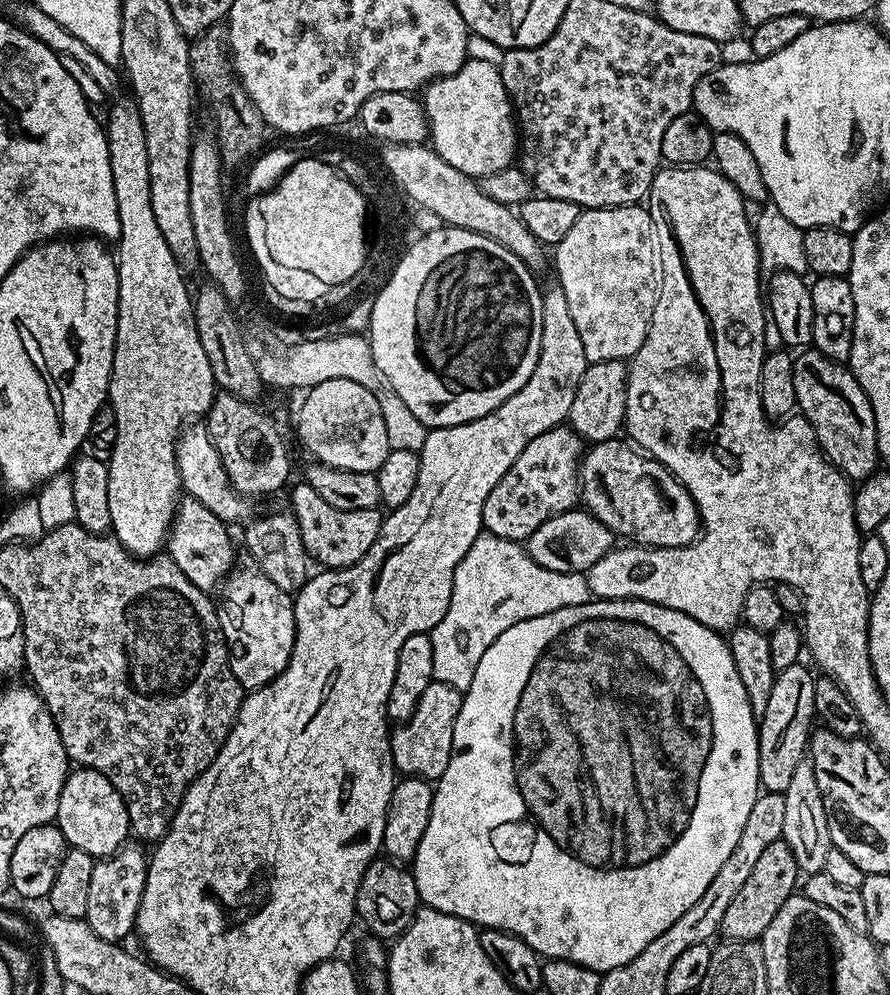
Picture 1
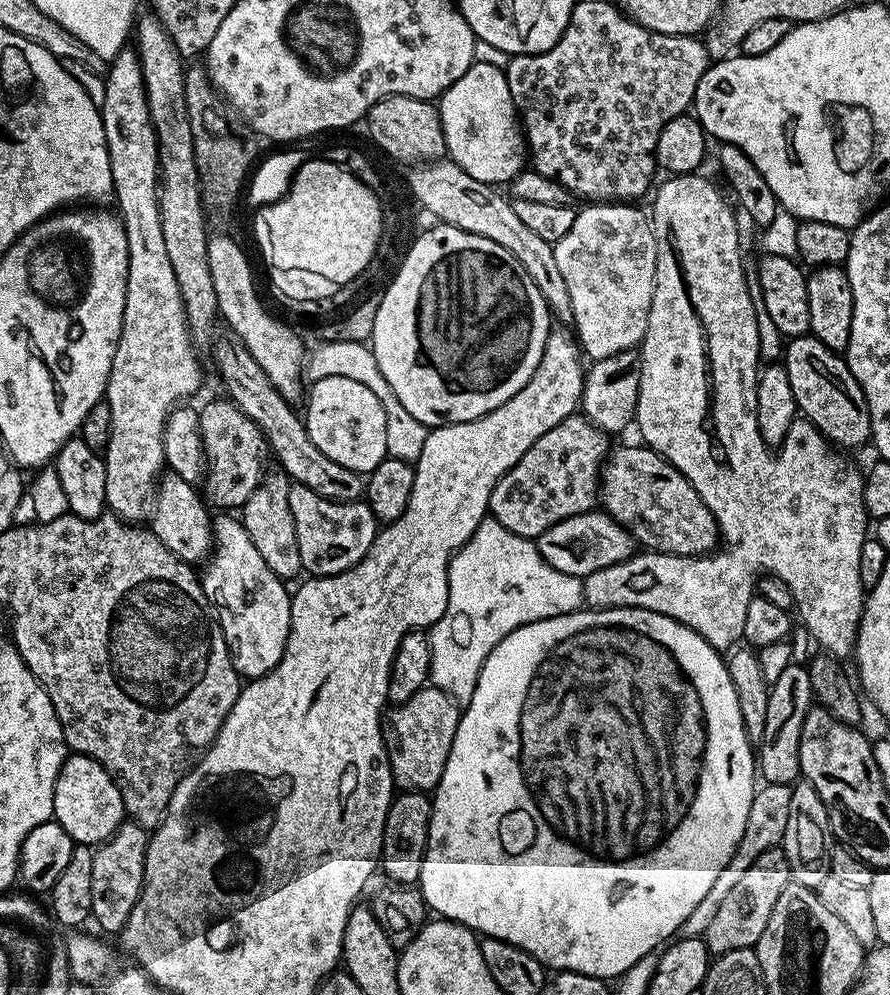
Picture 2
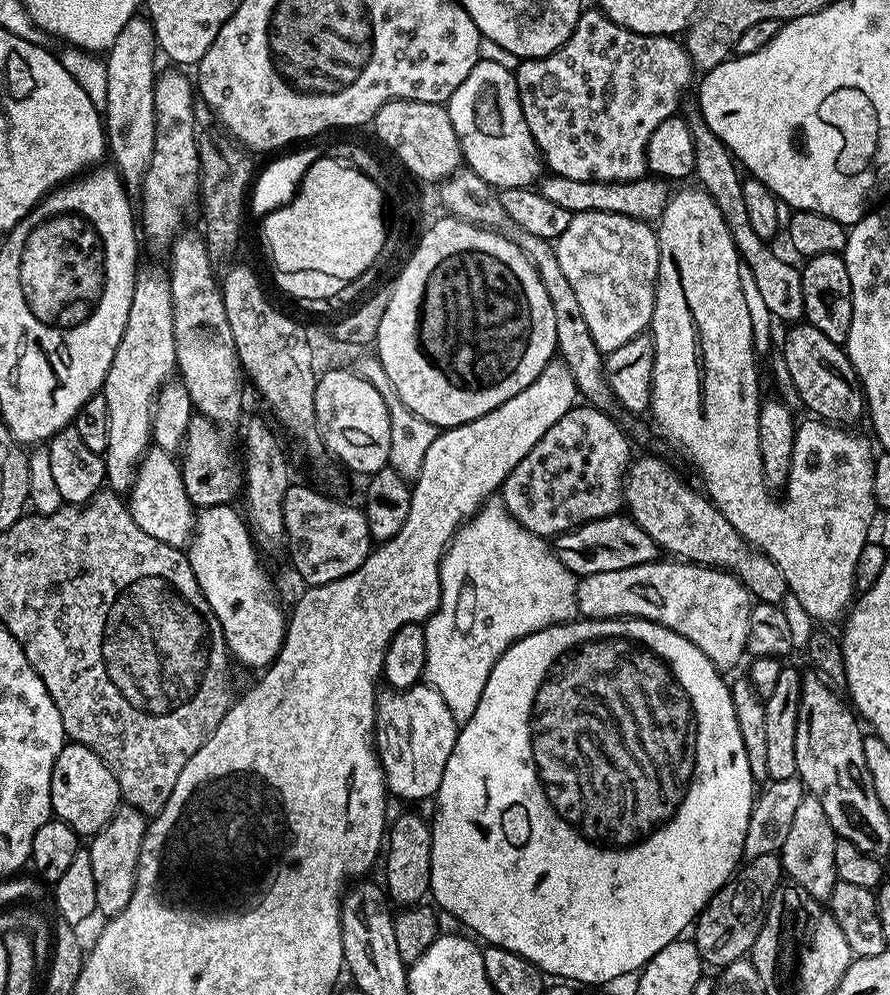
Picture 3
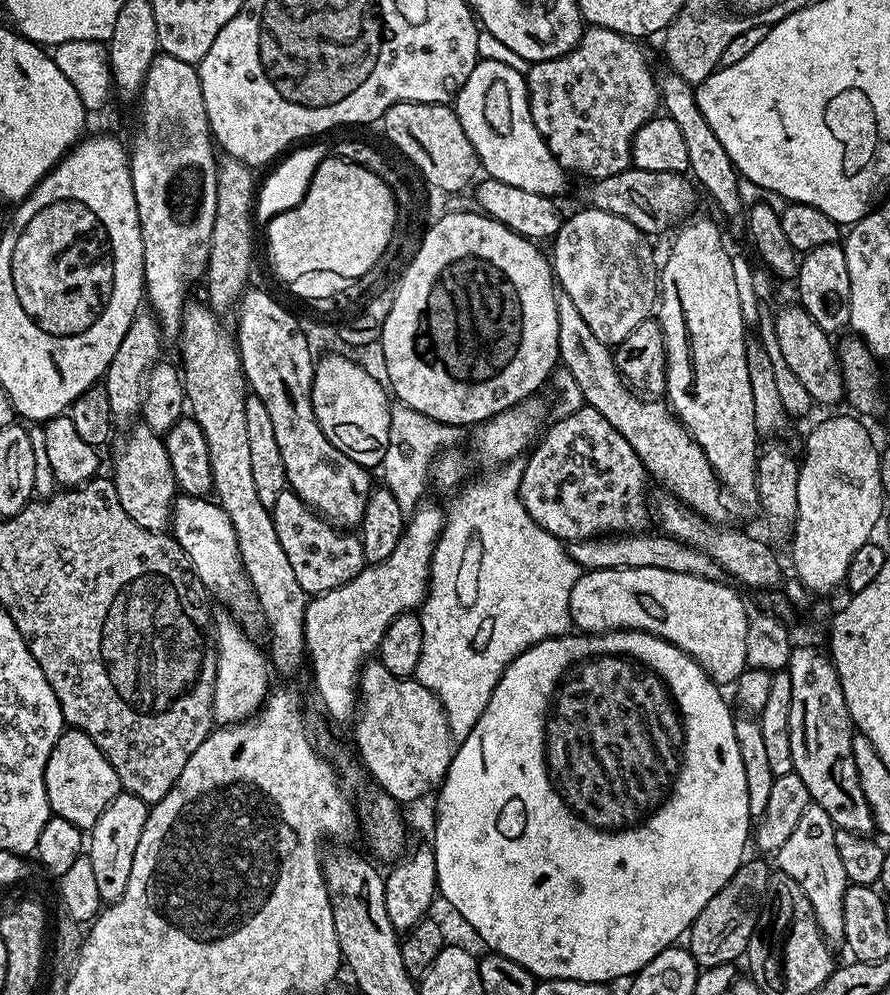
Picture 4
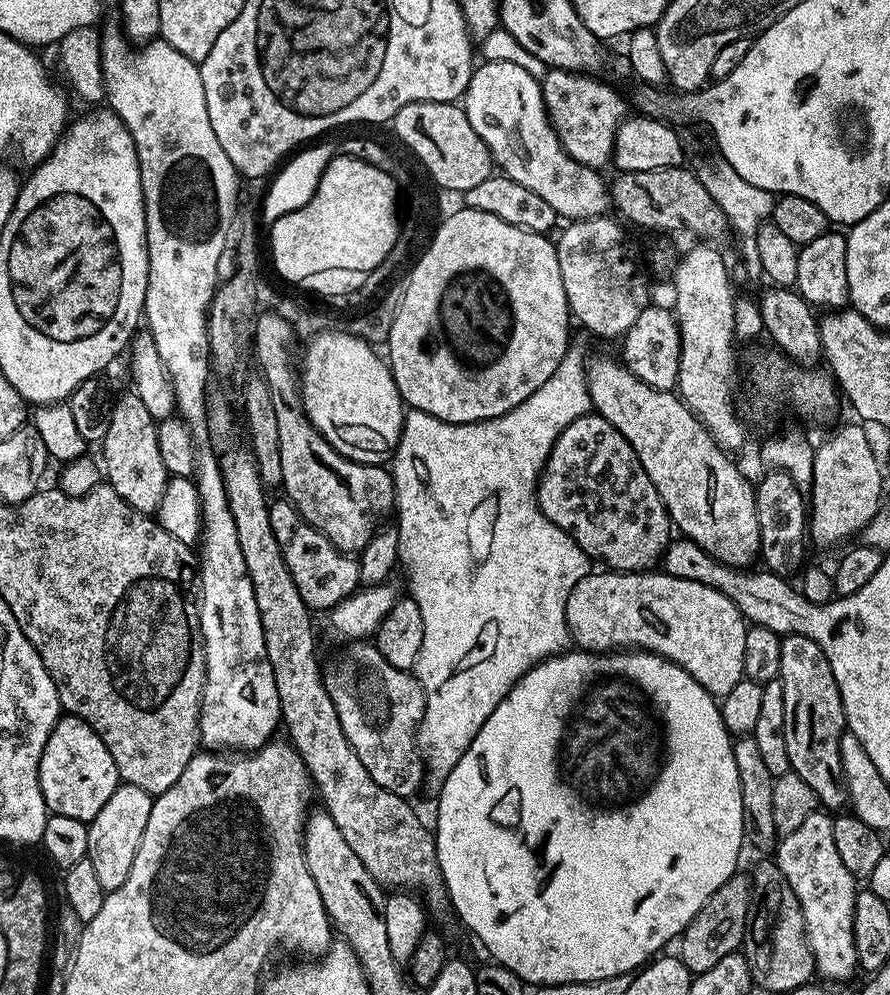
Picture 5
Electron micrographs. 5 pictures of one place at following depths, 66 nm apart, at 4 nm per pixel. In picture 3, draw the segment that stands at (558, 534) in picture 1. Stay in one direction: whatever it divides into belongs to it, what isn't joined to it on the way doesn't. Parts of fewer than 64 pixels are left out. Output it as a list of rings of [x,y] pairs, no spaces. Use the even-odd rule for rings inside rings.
[[[617,514],[579,524],[555,537],[554,551],[558,562],[578,578],[590,574],[606,574],[606,570],[630,570],[630,566],[652,564],[662,549],[628,514]]]

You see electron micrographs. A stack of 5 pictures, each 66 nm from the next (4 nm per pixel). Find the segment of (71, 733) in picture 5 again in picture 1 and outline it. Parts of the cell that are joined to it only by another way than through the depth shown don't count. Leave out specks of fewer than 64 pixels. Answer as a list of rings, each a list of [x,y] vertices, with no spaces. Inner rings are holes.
[[[79,766],[69,771],[62,786],[62,794],[58,798],[58,814],[54,823],[62,830],[64,841],[69,846],[82,850],[94,858],[107,858],[119,852],[127,841],[124,839],[129,839],[130,836],[126,806],[118,790],[110,786],[110,778],[106,778],[106,774],[98,774],[98,770]]]

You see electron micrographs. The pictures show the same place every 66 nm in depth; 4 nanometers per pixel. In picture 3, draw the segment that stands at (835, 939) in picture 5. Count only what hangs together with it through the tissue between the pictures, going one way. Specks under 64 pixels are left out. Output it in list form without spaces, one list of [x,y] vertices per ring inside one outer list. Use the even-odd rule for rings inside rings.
[[[805,794],[794,814],[790,834],[786,834],[786,842],[778,855],[783,875],[821,902],[827,901],[837,882],[834,866],[834,846],[837,839],[835,830],[826,818],[826,810],[822,810],[822,802],[818,802],[818,798],[810,794]]]

